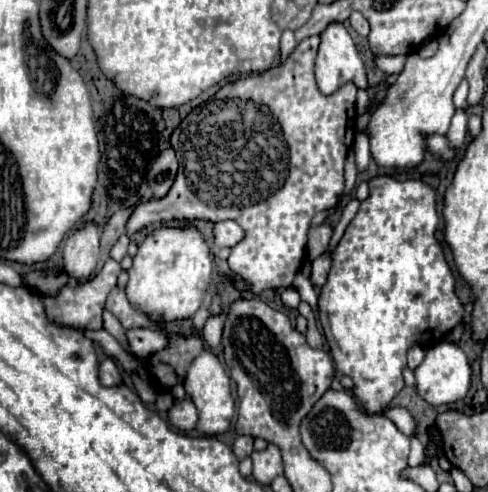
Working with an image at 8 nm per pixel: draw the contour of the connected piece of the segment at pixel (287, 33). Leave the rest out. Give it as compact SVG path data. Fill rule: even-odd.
M284 30L282 32L282 42L280 42L280 50L282 50L282 60L288 58L288 54L292 54L292 50L296 48L296 40L294 40L294 32L292 30Z

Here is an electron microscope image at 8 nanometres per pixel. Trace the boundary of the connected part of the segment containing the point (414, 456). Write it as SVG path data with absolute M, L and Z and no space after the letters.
M414 434L410 436L410 446L412 446L412 450L410 450L410 464L412 466L422 464L424 462L424 446L422 446L422 442Z

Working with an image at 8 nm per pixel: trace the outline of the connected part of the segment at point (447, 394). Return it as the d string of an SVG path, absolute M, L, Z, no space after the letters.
M440 342L426 352L422 364L416 366L416 370L414 370L416 392L432 406L450 404L450 402L462 400L466 396L466 392L470 388L470 374L472 374L472 370L470 370L466 354L456 344Z

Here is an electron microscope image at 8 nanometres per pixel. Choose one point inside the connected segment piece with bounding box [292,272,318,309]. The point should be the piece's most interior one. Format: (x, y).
(301, 283)

